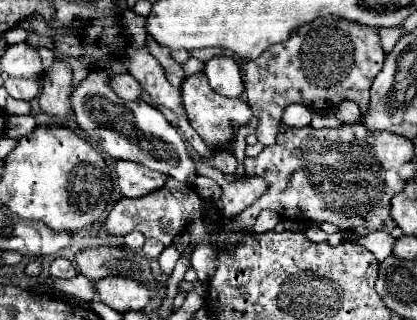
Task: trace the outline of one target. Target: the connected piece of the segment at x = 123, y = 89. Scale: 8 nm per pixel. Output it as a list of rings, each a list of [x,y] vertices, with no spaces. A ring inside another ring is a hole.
[[[115,75],[111,77],[111,87],[115,89],[115,93],[125,99],[125,101],[139,101],[141,99],[141,85],[139,81],[135,81],[135,77],[127,75]]]

